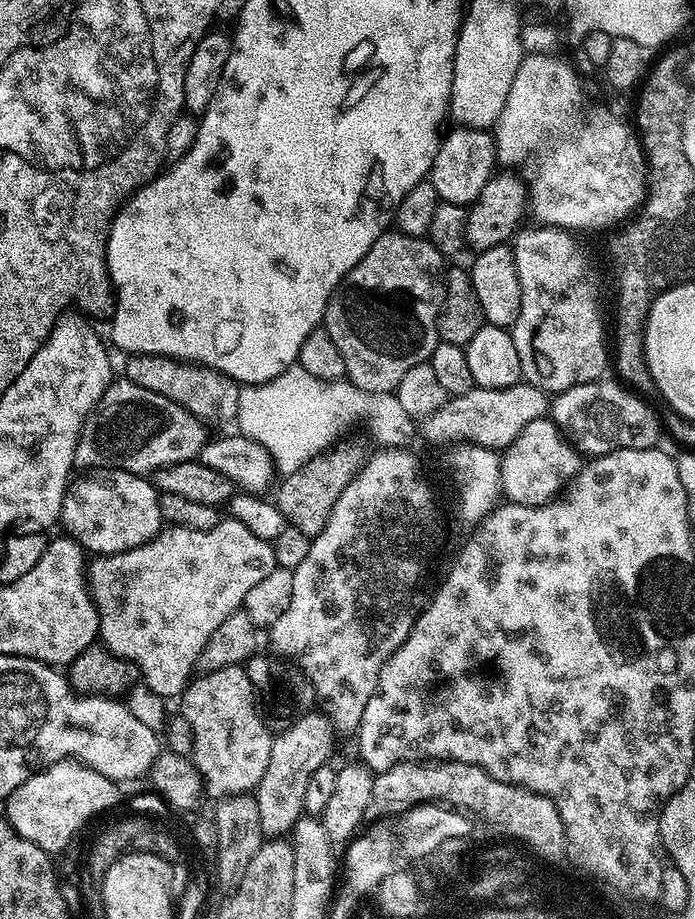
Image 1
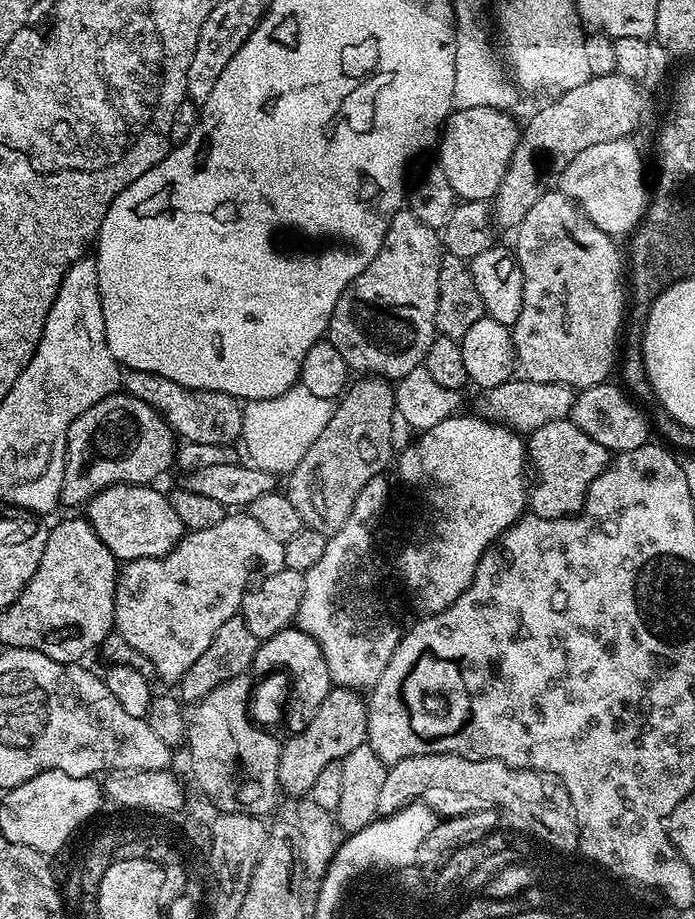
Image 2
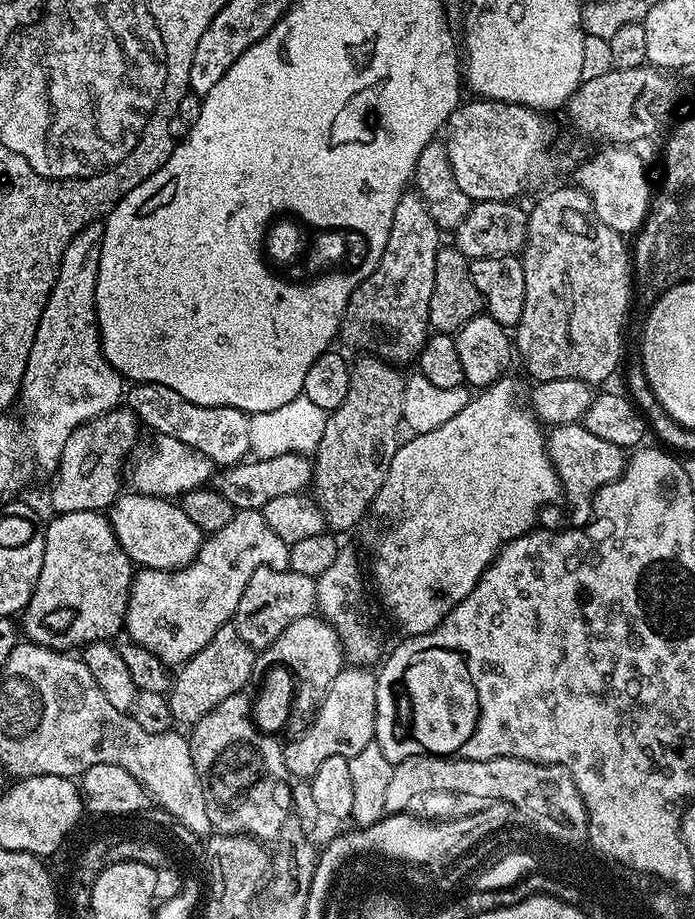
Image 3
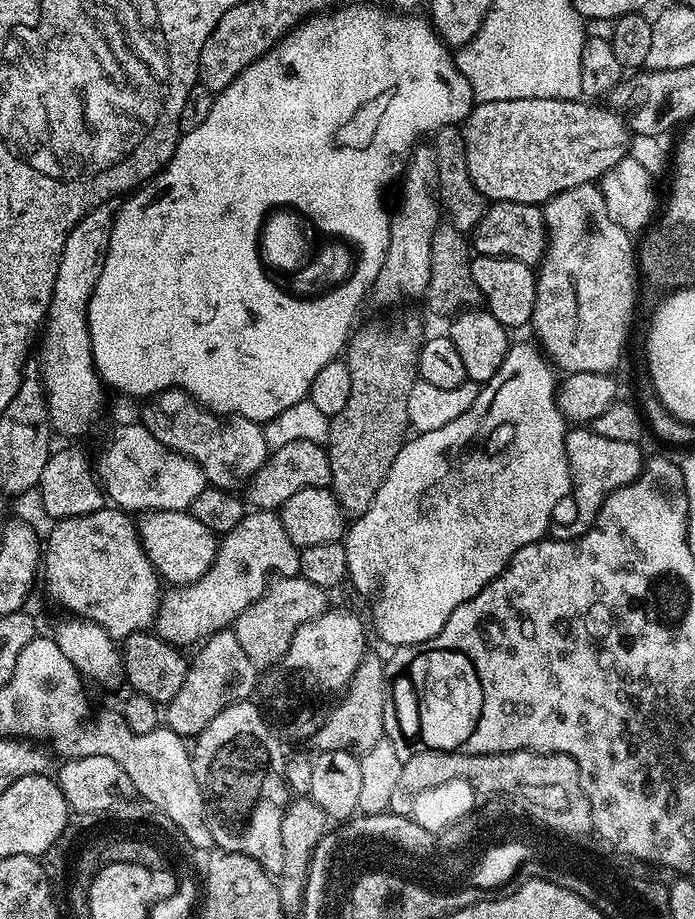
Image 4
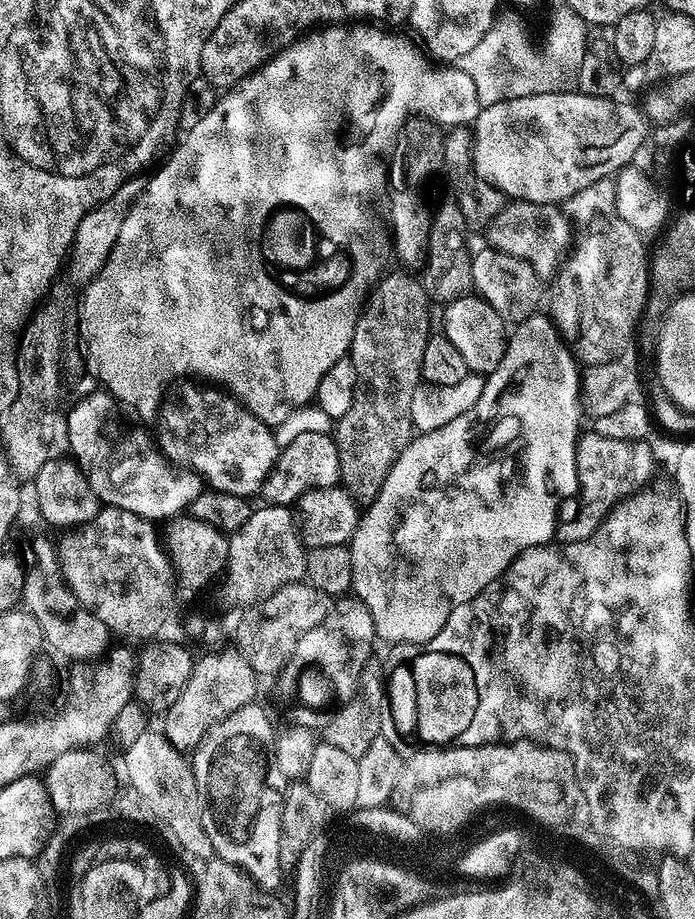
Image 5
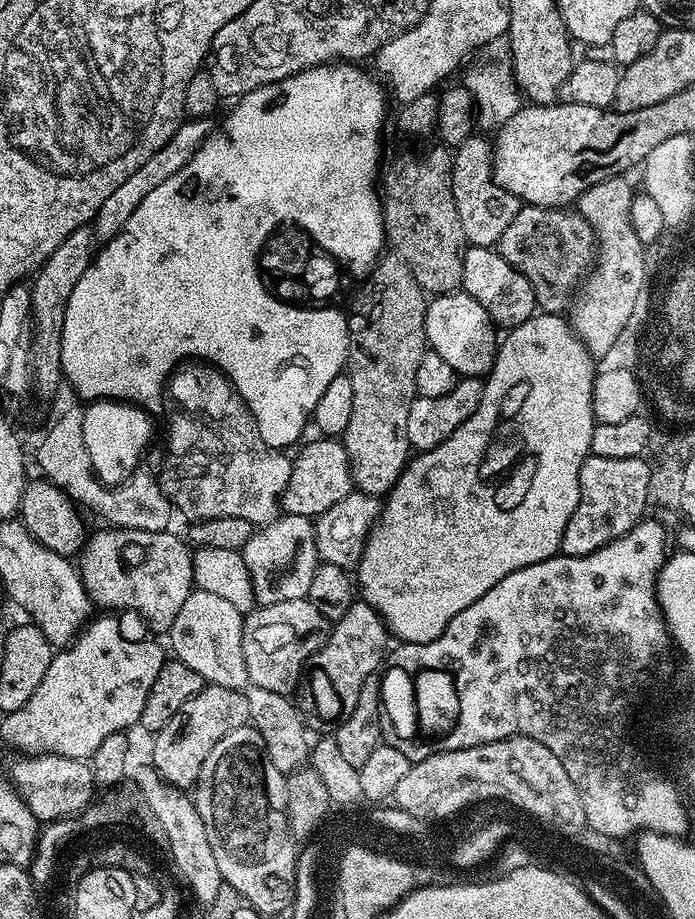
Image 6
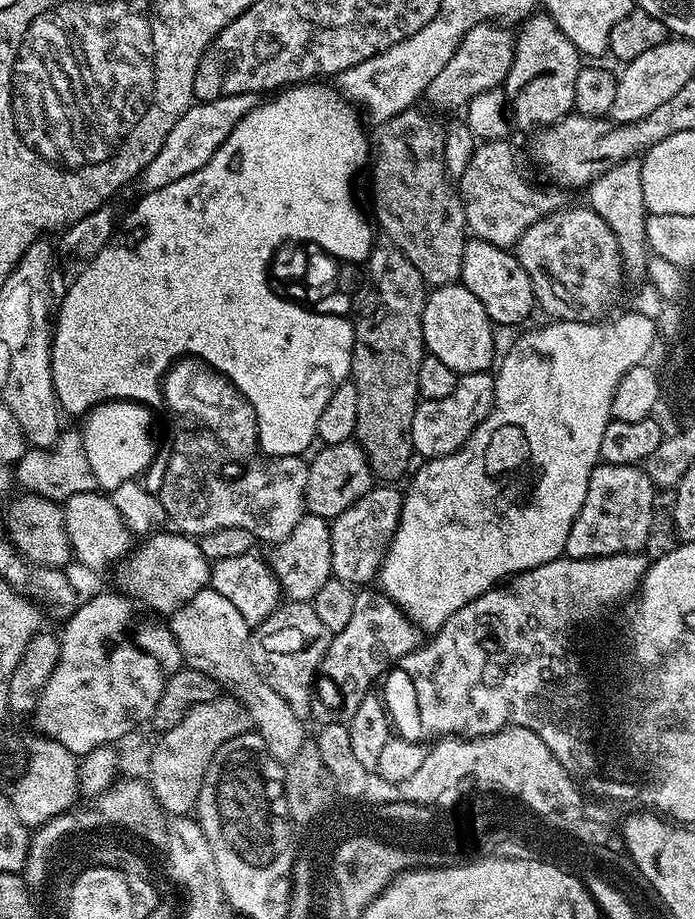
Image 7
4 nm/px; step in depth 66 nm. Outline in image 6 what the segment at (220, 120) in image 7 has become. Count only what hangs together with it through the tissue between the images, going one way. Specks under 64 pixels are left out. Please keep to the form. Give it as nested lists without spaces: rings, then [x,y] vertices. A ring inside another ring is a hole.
[[[204,118],[185,119],[170,138],[170,142],[166,142],[166,146],[162,146],[162,150],[150,154],[150,158],[146,158],[146,162],[142,162],[142,166],[138,166],[138,170],[134,170],[134,174],[130,174],[130,178],[126,178],[126,182],[122,182],[122,186],[118,186],[118,190],[114,190],[114,194],[110,194],[110,198],[106,198],[106,202],[102,202],[94,221],[94,235],[97,241],[113,240],[126,226],[130,214],[134,214],[134,210],[138,210],[138,202],[142,202],[142,198],[146,198],[146,194],[150,194],[150,190],[162,186],[162,182],[166,182],[166,178],[170,178],[170,174],[178,174],[178,170],[182,170],[182,166],[186,166],[186,162],[192,160],[192,156],[200,148],[201,142],[208,136],[210,131],[208,123],[209,121]]]

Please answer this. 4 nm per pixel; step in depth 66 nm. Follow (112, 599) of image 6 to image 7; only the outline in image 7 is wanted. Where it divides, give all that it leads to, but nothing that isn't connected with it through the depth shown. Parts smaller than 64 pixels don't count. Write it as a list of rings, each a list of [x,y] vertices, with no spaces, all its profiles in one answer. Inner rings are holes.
[[[175,530],[157,531],[149,535],[141,548],[133,547],[115,565],[119,591],[133,601],[145,604],[156,612],[173,614],[200,591],[209,587],[212,578],[212,564],[202,554],[199,543],[193,537]]]

